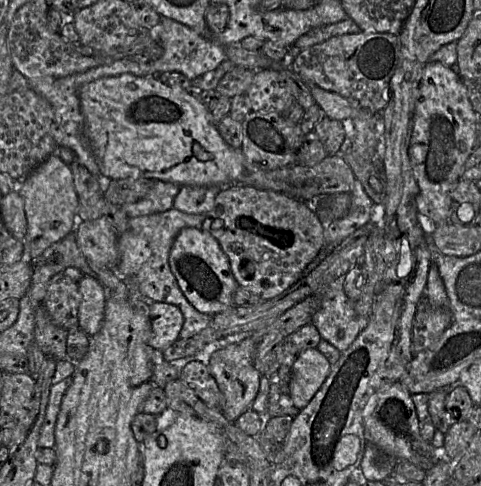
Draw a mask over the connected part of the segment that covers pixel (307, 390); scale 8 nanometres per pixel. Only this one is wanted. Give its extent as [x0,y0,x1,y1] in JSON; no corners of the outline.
[288,349,331,410]

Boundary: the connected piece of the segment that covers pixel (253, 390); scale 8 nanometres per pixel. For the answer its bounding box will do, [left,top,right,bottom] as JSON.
[207,338,261,421]

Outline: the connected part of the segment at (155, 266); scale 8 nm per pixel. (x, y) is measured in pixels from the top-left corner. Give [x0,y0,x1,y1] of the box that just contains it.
[116,209,212,339]

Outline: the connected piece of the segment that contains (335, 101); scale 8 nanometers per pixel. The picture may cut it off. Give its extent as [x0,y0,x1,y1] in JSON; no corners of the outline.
[307,83,361,153]

